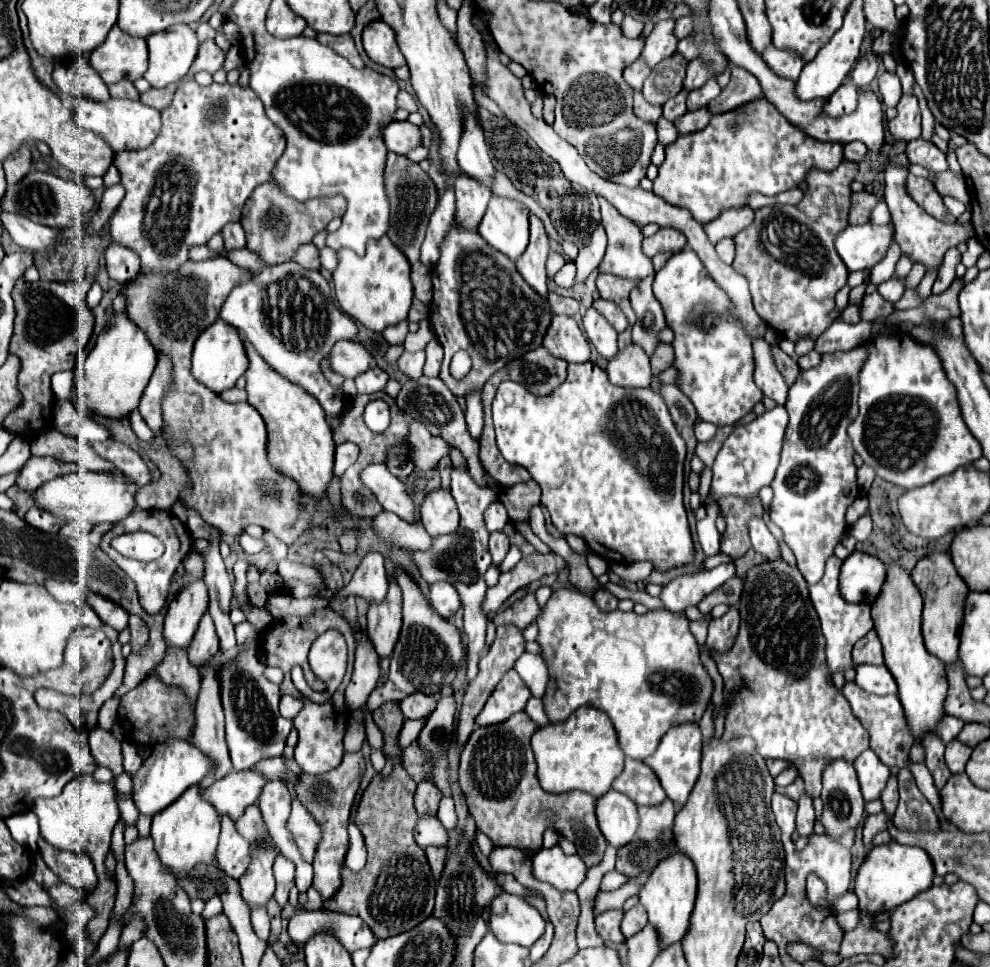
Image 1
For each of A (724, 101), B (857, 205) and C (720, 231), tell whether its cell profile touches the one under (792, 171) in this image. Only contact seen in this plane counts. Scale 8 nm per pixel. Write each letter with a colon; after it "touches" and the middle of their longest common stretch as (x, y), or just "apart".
A: touches (738, 107)
B: apart
C: touches (722, 209)

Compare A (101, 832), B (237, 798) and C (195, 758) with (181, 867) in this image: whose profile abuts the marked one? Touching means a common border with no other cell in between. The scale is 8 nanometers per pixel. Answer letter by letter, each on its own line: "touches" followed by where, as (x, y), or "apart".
A: apart
B: touches (210, 802)
C: touches (175, 799)

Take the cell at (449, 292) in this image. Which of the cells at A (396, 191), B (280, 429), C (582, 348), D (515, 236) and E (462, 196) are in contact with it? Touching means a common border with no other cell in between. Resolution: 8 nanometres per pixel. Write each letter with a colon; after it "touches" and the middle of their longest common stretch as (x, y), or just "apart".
A: touches (432, 285)
B: apart
C: touches (546, 329)
D: touches (493, 247)
E: touches (464, 230)

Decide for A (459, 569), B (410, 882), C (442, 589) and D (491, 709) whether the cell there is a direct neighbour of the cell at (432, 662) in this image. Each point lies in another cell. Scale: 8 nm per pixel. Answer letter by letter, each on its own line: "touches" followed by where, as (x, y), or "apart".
A: touches (464, 658)
B: touches (384, 704)
C: touches (435, 610)
D: apart

